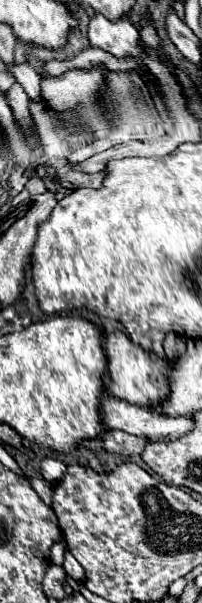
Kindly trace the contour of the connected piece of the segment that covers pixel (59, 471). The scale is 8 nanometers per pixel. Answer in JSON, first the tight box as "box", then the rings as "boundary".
{"box":[40,457,66,482],"boundary":[[[47,457],[43,460],[40,471],[45,480],[55,482],[59,481],[64,476],[66,469],[65,464],[61,461]]]}

